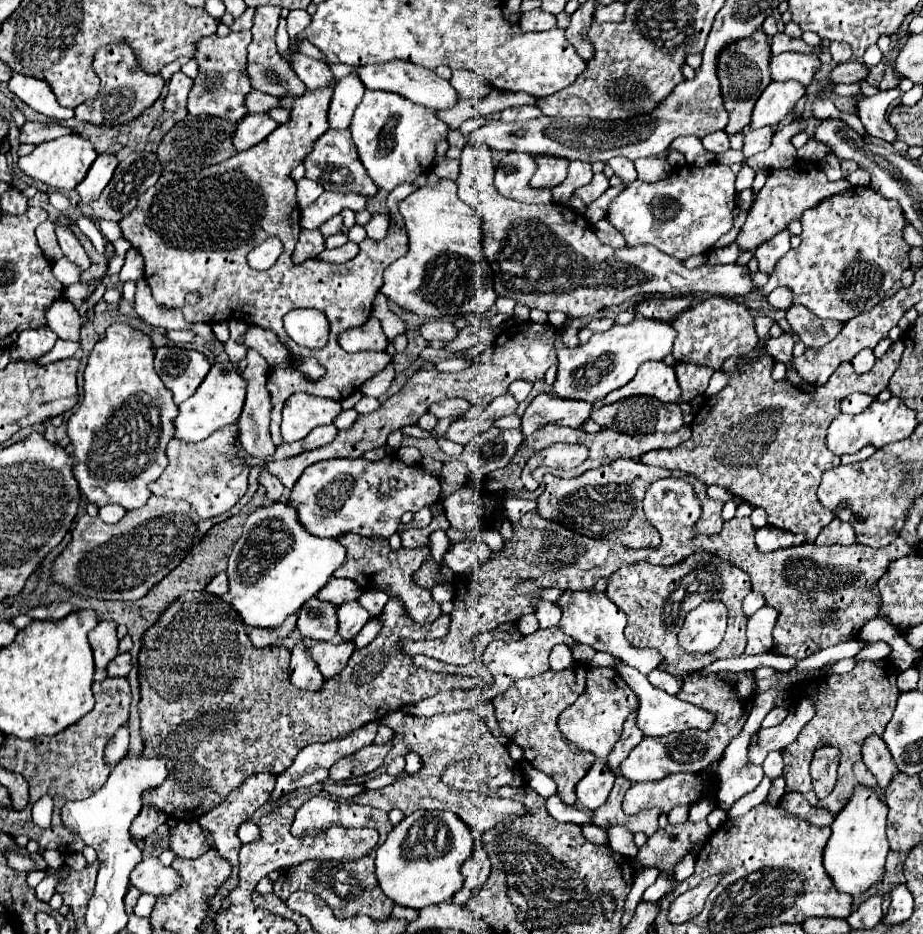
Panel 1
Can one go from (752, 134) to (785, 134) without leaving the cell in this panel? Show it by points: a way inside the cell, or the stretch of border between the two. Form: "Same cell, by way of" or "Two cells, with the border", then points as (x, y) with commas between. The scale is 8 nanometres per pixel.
Two cells, with the border (746, 158), (753, 157), (753, 155), (757, 155), (757, 153), (762, 153), (763, 151), (766, 151), (771, 146), (774, 133)

